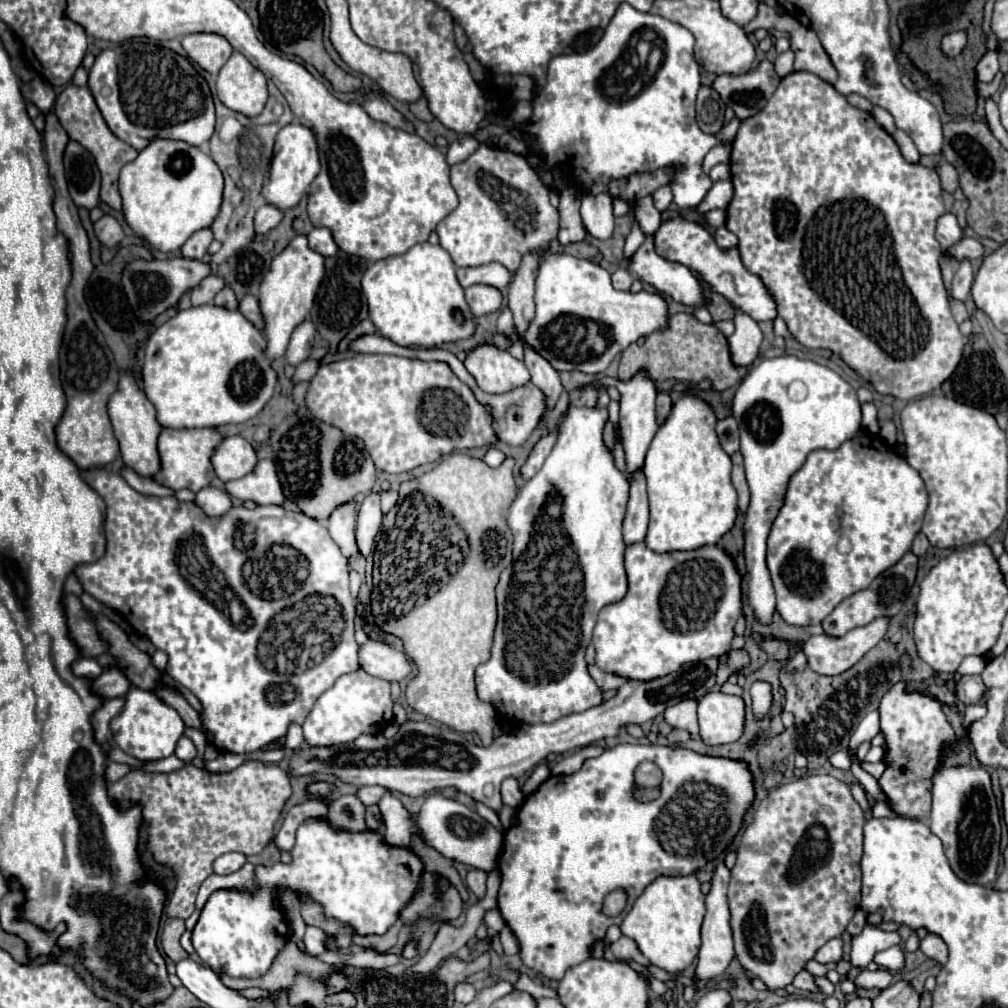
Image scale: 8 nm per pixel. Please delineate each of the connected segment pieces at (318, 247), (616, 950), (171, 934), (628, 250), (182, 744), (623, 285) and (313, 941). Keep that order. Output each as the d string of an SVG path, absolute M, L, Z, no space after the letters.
M312 229L308 233L308 243L314 251L322 253L324 257L332 257L338 251L338 245L336 245L330 229Z
M620 937L616 943L612 943L612 953L616 959L632 959L642 967L650 967L648 959L640 953L636 941L630 937Z
M166 919L164 921L164 931L162 931L162 937L160 937L160 943L162 943L162 949L166 953L168 959L172 961L182 961L186 957L192 957L194 961L200 961L198 953L186 953L180 945L180 937L182 933L186 931L186 925L184 925L184 919Z
M634 221L634 225L632 225L632 231L630 231L630 235L628 235L628 239L626 239L626 247L624 247L624 257L628 259L628 257L632 257L634 255L634 251L640 247L644 243L644 233L640 231L640 227L638 227L638 223Z
M182 737L182 739L178 741L178 745L176 745L176 757L180 757L180 759L186 761L186 763L190 763L190 761L196 757L196 747L194 747L192 739Z
M620 267L620 269L612 275L612 283L614 283L616 289L624 289L624 291L628 291L630 285L632 285L632 275L630 275L624 267Z
M306 925L306 935L304 935L304 943L306 943L306 951L310 955L320 955L324 953L326 949L322 949L322 937L326 937L326 933L318 927L312 927L312 925Z

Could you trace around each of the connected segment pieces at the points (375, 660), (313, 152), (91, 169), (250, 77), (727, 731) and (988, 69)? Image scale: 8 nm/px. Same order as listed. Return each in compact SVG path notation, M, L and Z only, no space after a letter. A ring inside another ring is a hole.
M368 639L360 647L358 655L360 655L360 667L366 673L386 679L390 683L392 681L400 683L402 679L412 675L412 665L410 665L410 659L406 657L406 653L400 649L394 649L386 643Z
M290 123L282 127L276 135L274 157L270 163L270 171L264 179L262 195L268 203L286 211L300 203L300 199L304 197L306 189L310 187L310 183L316 179L318 173L320 173L320 159L318 159L318 143L314 133L300 123Z
M70 141L64 151L64 171L68 181L68 193L76 207L94 209L98 205L100 171L90 151L76 141Z
M234 51L216 81L218 99L232 111L258 117L266 105L266 77L242 53Z
M720 691L706 693L698 703L698 723L706 745L738 741L744 733L744 699Z
M988 51L976 67L977 80L989 83L994 79L996 73L998 73L998 53Z

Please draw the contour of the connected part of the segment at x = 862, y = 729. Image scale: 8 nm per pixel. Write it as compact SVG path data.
M872 711L872 713L868 713L868 715L864 717L864 721L858 725L858 729L854 731L854 735L852 735L852 739L850 739L850 745L848 745L848 751L850 751L852 757L856 755L856 749L858 749L864 741L870 741L870 739L878 733L878 725L880 725L880 721L878 721L878 711Z

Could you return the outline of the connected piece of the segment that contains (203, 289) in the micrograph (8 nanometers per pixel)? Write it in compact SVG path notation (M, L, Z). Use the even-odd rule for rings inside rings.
M208 275L192 289L192 305L206 305L214 301L214 295L224 287L224 279L220 275Z

